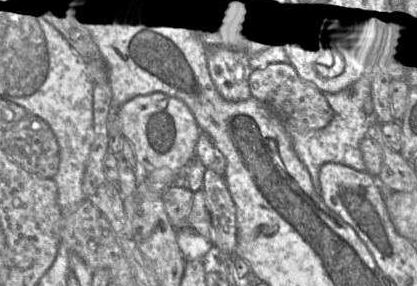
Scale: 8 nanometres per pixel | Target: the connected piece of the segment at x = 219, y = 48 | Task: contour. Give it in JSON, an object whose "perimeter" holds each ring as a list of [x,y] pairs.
{"perimeter":[[[206,42],[207,64],[212,81],[227,100],[251,97],[248,78],[253,69],[250,55],[254,51],[235,50],[231,45]]]}

